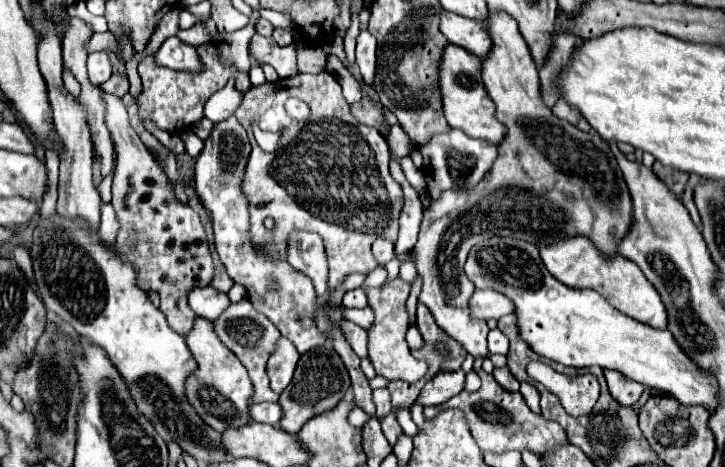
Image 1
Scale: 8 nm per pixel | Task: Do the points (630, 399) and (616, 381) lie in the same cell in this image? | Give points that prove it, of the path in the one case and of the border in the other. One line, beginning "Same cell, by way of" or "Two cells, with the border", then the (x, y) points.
Same cell, by way of (628, 400)

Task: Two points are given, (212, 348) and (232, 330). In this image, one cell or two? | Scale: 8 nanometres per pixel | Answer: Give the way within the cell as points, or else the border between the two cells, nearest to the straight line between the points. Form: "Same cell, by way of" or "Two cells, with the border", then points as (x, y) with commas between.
Two cells, with the border (211, 321), (213, 331), (220, 339), (220, 342), (226, 348), (229, 348), (246, 367), (253, 386)

